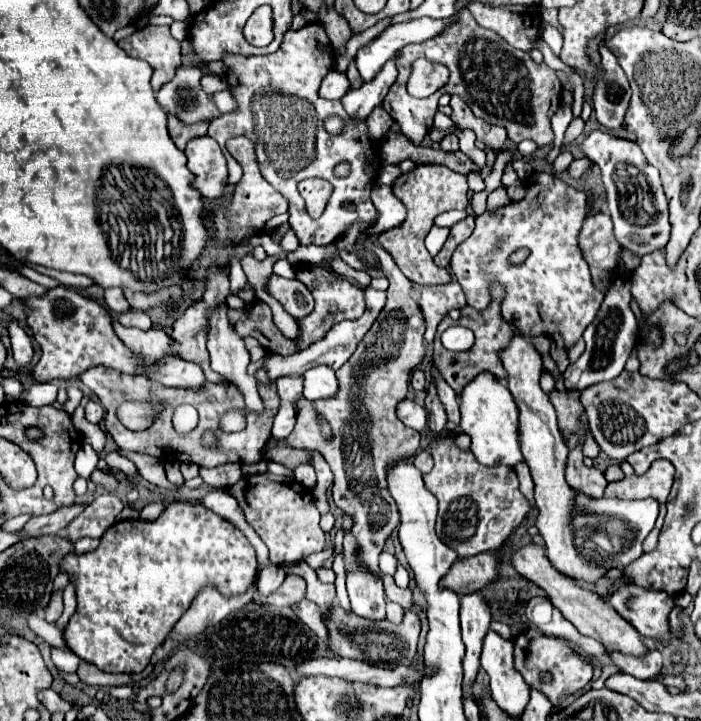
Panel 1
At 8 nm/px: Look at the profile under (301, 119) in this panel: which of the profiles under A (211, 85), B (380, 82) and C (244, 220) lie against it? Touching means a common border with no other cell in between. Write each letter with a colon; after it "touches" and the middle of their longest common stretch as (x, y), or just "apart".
A: touches (228, 83)
B: touches (348, 115)
C: touches (258, 166)

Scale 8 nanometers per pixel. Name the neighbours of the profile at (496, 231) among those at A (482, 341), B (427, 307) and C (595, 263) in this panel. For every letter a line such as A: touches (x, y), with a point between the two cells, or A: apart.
A: touches (478, 309)
B: touches (461, 289)
C: touches (585, 259)

